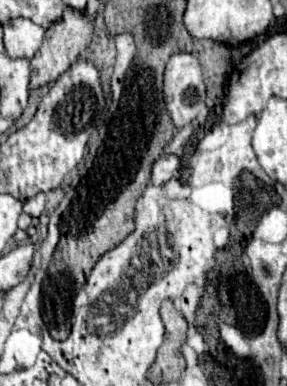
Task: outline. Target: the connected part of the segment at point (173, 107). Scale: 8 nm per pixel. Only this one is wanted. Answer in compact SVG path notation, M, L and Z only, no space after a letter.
M188 52L172 54L164 70L164 104L174 126L190 124L206 108L204 98L206 90L198 60Z

